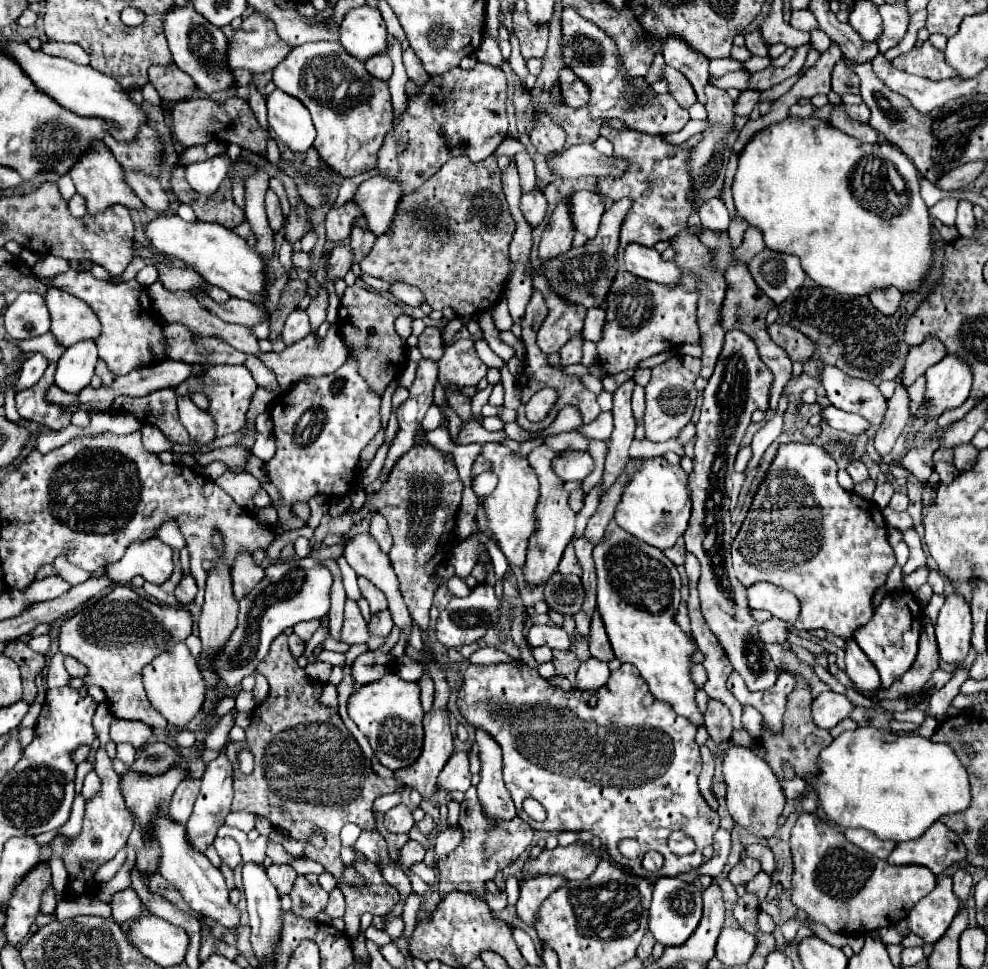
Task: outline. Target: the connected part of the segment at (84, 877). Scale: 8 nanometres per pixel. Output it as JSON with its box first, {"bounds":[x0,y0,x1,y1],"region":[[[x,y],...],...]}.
{"bounds":[50,702,134,896],"region":[[[102,702],[94,714],[94,728],[96,728],[96,734],[100,740],[100,748],[96,750],[94,756],[94,770],[102,780],[102,790],[92,800],[86,802],[86,816],[84,816],[82,832],[70,842],[66,842],[64,838],[58,838],[58,836],[50,842],[52,854],[60,856],[64,860],[64,866],[68,868],[68,874],[70,874],[68,890],[76,896],[96,892],[96,886],[92,880],[96,868],[116,856],[116,852],[126,844],[126,840],[132,832],[132,824],[134,824],[130,812],[126,810],[126,806],[122,802],[122,794],[118,794],[118,774],[114,772],[112,760],[108,758],[105,750],[106,742],[110,740],[110,720],[112,720],[112,714],[108,710],[108,704]]]}

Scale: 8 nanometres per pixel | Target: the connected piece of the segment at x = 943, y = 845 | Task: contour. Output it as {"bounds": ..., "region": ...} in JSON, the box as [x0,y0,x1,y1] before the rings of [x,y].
{"bounds":[886,822,966,876],"region":[[[934,822],[920,838],[898,844],[886,858],[888,864],[922,864],[936,876],[966,858],[966,848],[956,832]]]}

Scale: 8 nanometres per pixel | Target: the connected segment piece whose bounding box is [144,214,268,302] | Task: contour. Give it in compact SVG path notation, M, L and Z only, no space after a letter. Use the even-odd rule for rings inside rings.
M160 214L146 224L144 236L150 248L182 260L186 266L194 268L206 282L224 288L230 296L250 302L258 302L258 298L262 296L264 284L268 280L262 272L264 264L254 248L250 248L246 240L240 238L234 230L228 230L216 222L186 222L178 214Z

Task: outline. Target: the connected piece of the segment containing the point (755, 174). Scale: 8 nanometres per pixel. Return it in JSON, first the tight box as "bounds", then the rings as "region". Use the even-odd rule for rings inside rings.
{"bounds":[732,118,932,296],"region":[[[786,118],[778,124],[772,124],[768,126],[766,130],[760,130],[758,134],[754,134],[750,138],[750,142],[744,146],[742,154],[740,154],[740,162],[738,162],[738,170],[736,170],[736,176],[734,176],[734,182],[732,182],[732,196],[734,196],[734,204],[736,204],[736,210],[738,210],[738,216],[744,218],[752,228],[758,228],[762,234],[764,234],[764,244],[766,248],[774,250],[774,252],[786,252],[786,254],[794,254],[802,260],[802,266],[806,270],[806,274],[820,286],[824,288],[832,288],[840,294],[850,294],[850,296],[862,296],[862,294],[868,294],[872,288],[886,288],[886,286],[896,286],[900,292],[906,292],[906,290],[916,290],[918,284],[924,280],[930,264],[932,264],[932,244],[930,244],[930,216],[928,216],[928,208],[924,204],[924,200],[920,198],[920,186],[918,186],[918,174],[916,174],[916,168],[914,164],[904,156],[903,153],[890,154],[890,148],[886,144],[884,146],[878,146],[878,144],[862,144],[858,142],[856,138],[844,134],[842,130],[834,128],[828,120],[818,120],[818,118]],[[862,158],[890,158],[886,162],[892,162],[892,160],[900,160],[900,166],[894,166],[899,174],[904,179],[910,180],[906,182],[906,194],[908,194],[908,206],[902,210],[902,214],[874,214],[870,210],[864,208],[864,200],[854,200],[852,196],[852,186],[850,186],[850,176],[856,168],[856,164],[862,160]]]}

